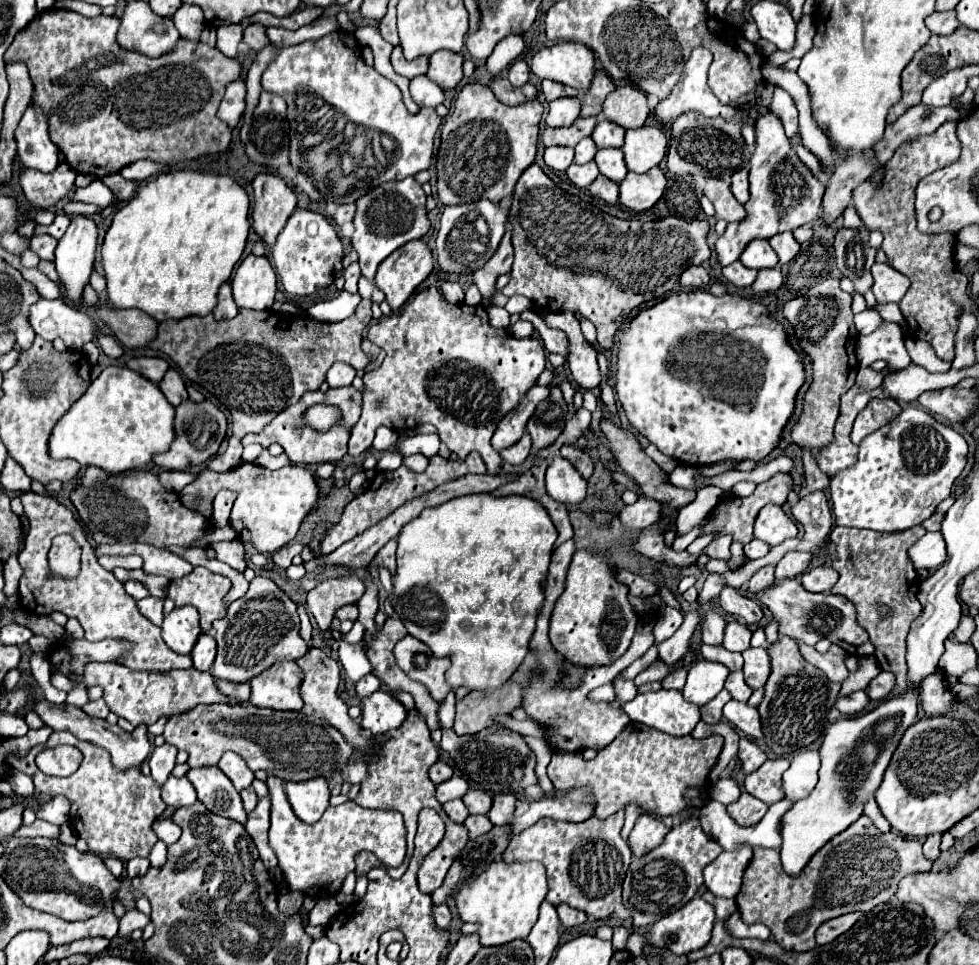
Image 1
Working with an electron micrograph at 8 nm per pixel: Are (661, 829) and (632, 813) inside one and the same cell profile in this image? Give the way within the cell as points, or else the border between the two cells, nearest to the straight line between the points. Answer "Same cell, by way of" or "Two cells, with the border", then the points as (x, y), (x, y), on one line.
Two cells, with the border (628, 842), (630, 833), (632, 832), (632, 829), (634, 829), (634, 825), (636, 824), (638, 817), (640, 817), (640, 815), (643, 812)

